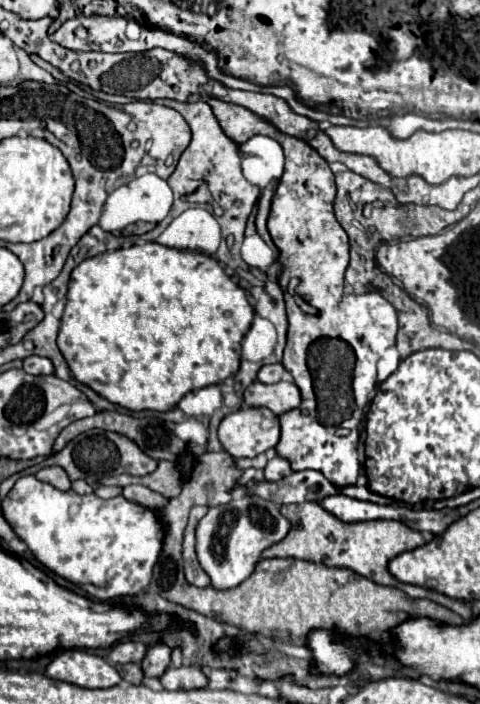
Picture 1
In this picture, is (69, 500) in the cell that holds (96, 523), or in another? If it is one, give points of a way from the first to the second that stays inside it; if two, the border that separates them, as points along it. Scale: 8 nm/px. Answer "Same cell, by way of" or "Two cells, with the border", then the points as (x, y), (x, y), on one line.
Same cell, by way of (67, 530), (64, 506)

